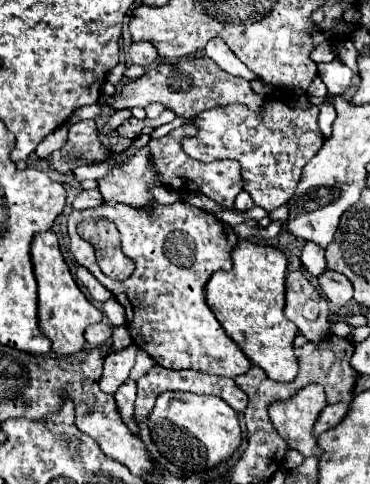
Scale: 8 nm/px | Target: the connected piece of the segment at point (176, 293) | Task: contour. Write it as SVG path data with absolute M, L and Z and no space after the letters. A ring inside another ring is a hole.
M176 202L172 206L156 204L156 208L158 212L144 214L126 204L100 204L96 208L72 212L68 218L68 234L76 262L88 268L126 308L126 328L134 344L152 356L158 366L172 370L192 368L226 378L248 372L248 358L234 340L226 336L204 300L210 276L216 270L232 268L232 250L238 244L236 232L212 214L186 202ZM84 218L106 218L116 224L122 236L122 252L136 266L128 280L118 282L100 272L92 246L76 232L76 224Z

